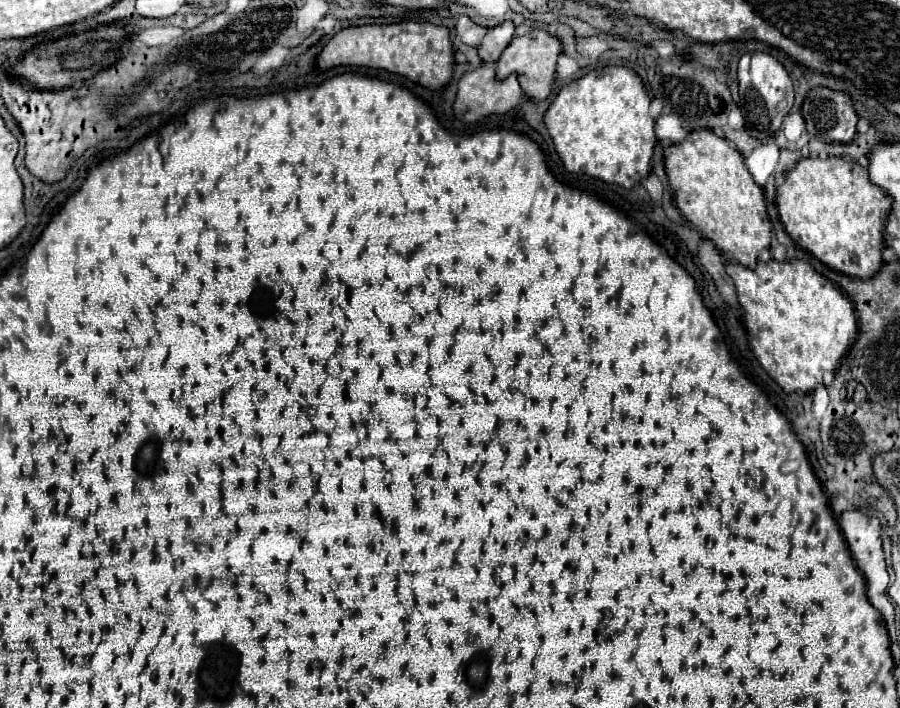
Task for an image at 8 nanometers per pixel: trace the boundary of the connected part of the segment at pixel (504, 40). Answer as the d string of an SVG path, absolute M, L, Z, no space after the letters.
M504 22L496 28L492 28L486 36L484 36L484 42L478 46L478 54L480 58L486 62L486 64L492 64L500 58L500 54L506 50L506 46L510 44L510 40L514 38L514 32L516 32L516 26L514 22Z

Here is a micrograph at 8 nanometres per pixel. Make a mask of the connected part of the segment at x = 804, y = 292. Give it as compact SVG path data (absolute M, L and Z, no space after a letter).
M770 260L758 264L756 270L744 268L738 262L726 266L728 276L736 284L738 300L746 312L750 348L760 366L784 392L810 394L810 390L824 384L826 372L830 380L856 340L858 318L854 304L836 284L818 274L804 260Z

